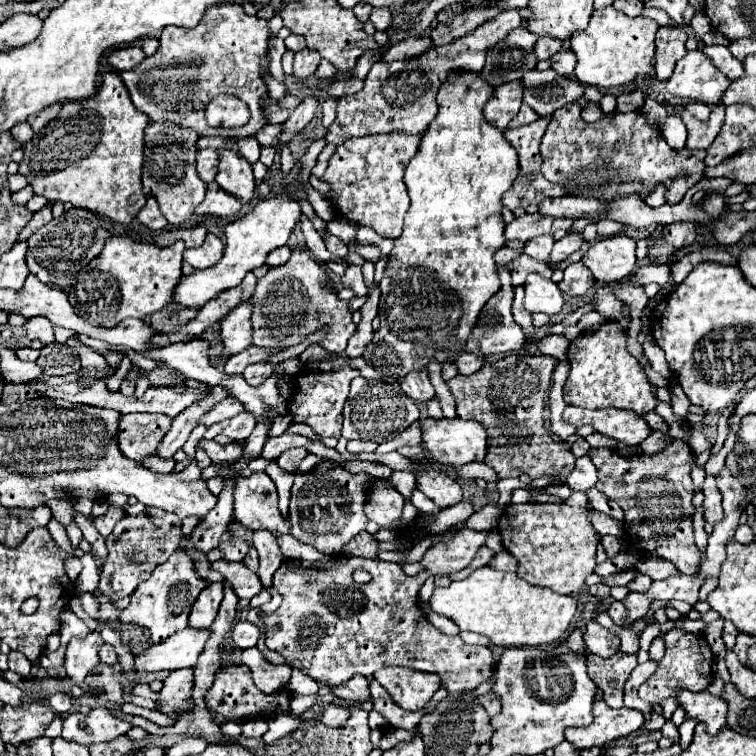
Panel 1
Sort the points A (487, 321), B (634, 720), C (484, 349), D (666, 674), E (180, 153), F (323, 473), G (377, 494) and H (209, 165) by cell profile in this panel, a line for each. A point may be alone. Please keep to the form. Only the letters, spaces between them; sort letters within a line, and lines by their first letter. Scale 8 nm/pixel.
A C
B
D
E
F
G
H

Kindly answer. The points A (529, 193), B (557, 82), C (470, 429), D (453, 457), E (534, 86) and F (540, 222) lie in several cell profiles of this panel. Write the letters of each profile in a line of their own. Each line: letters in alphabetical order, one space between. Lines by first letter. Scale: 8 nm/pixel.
A
B E
C D
F

